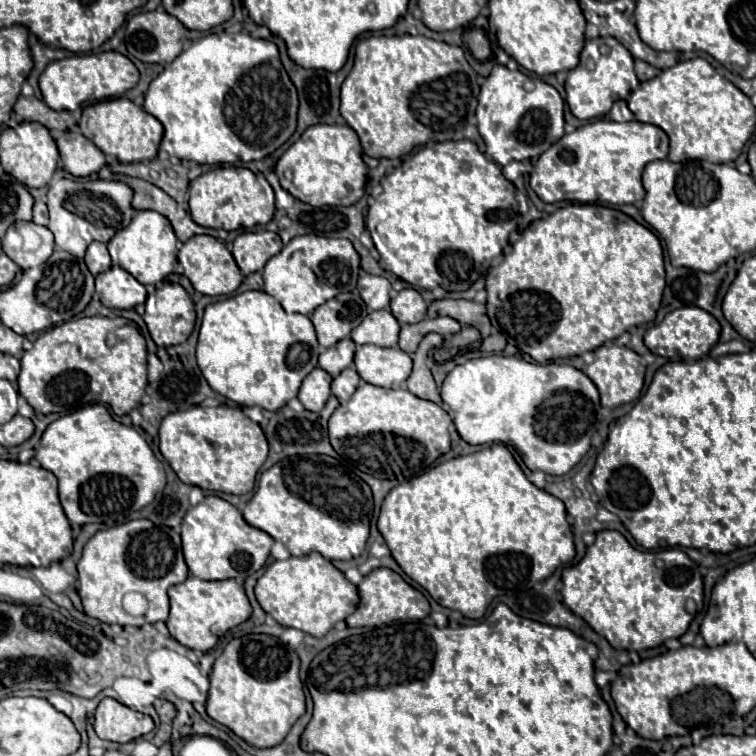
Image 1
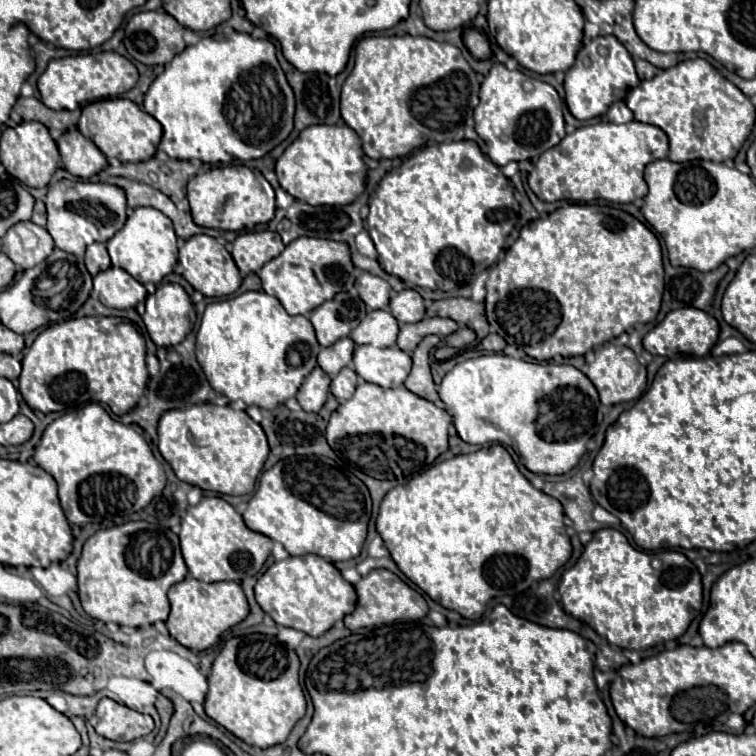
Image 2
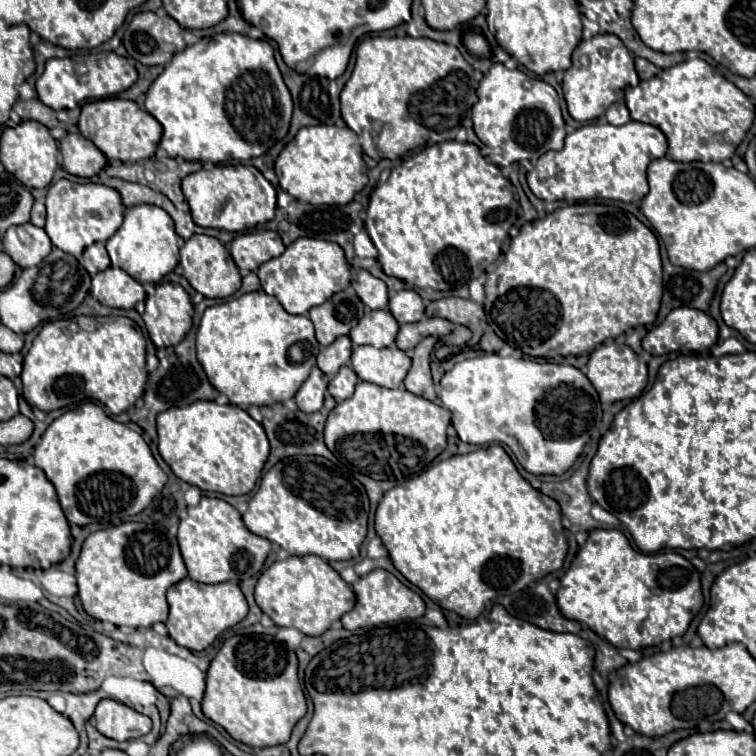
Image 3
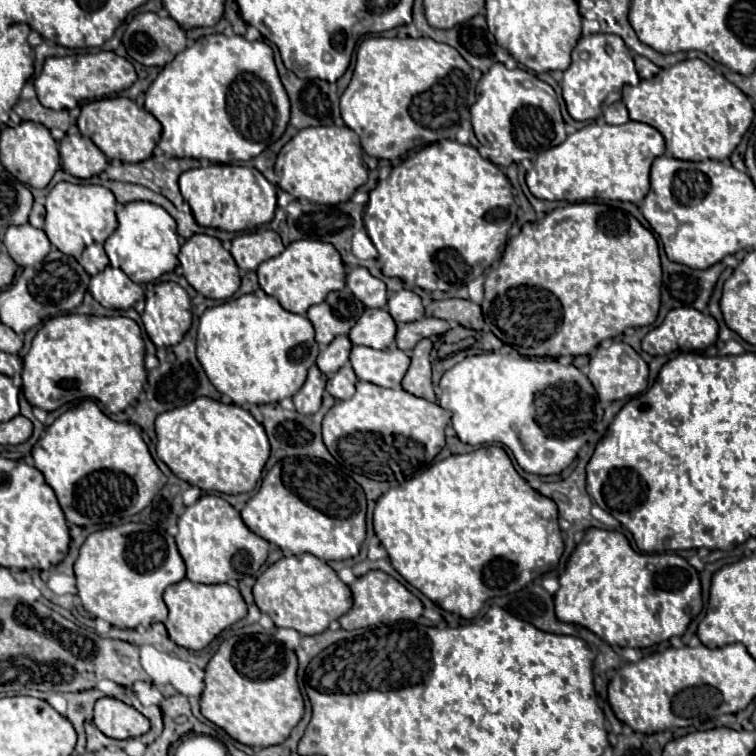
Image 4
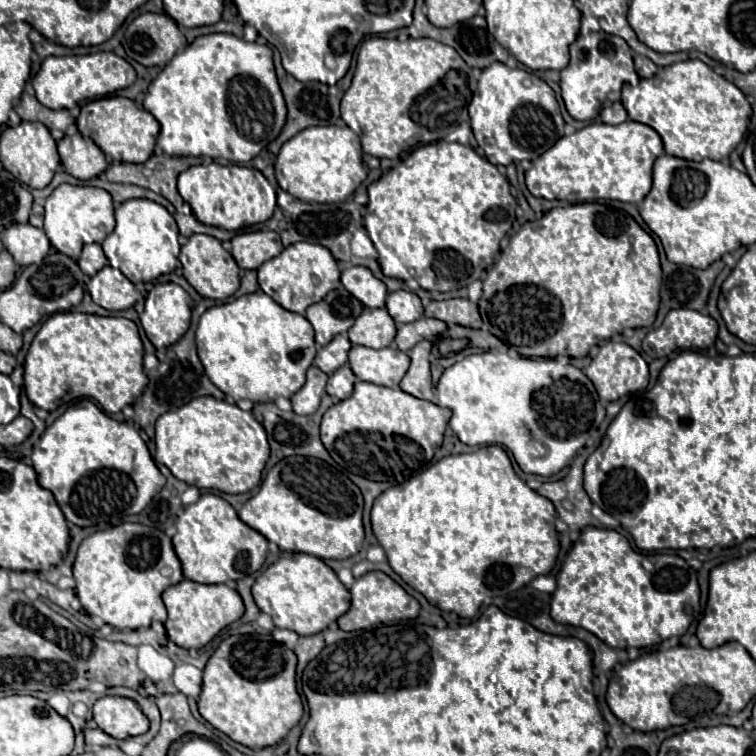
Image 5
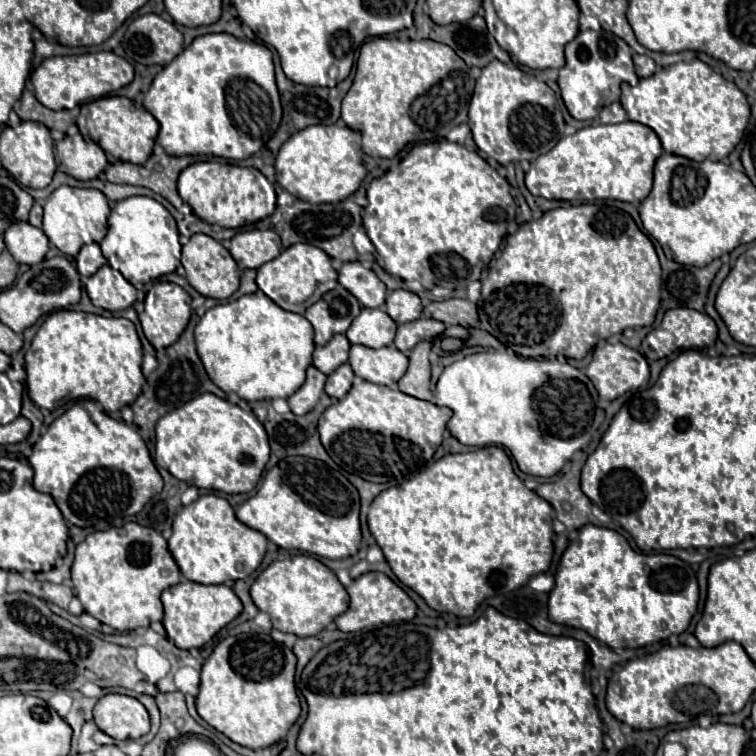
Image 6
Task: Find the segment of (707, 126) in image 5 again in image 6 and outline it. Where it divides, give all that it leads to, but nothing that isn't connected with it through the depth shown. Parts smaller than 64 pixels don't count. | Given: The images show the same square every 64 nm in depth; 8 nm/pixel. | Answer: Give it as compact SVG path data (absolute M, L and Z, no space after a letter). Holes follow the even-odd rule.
M702 60L678 62L666 68L658 68L652 76L640 78L636 86L622 84L622 106L630 120L650 126L658 134L664 152L686 156L696 162L702 162L710 156L716 160L724 160L732 152L732 148L740 142L750 118L750 104L746 96L738 90L738 86L716 74Z

